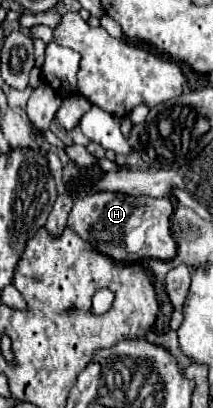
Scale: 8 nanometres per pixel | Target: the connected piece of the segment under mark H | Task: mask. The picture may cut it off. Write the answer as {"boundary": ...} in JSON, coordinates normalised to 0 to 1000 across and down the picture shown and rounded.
{"boundary":[[[479,466],[366,480],[347,490],[347,510],[319,529],[319,559],[347,564],[385,588],[423,593],[441,613],[545,642],[620,647],[648,637],[667,642],[667,632],[808,637],[826,627],[826,588],[798,564],[808,525],[817,500],[798,485],[638,485],[610,475]]]}

